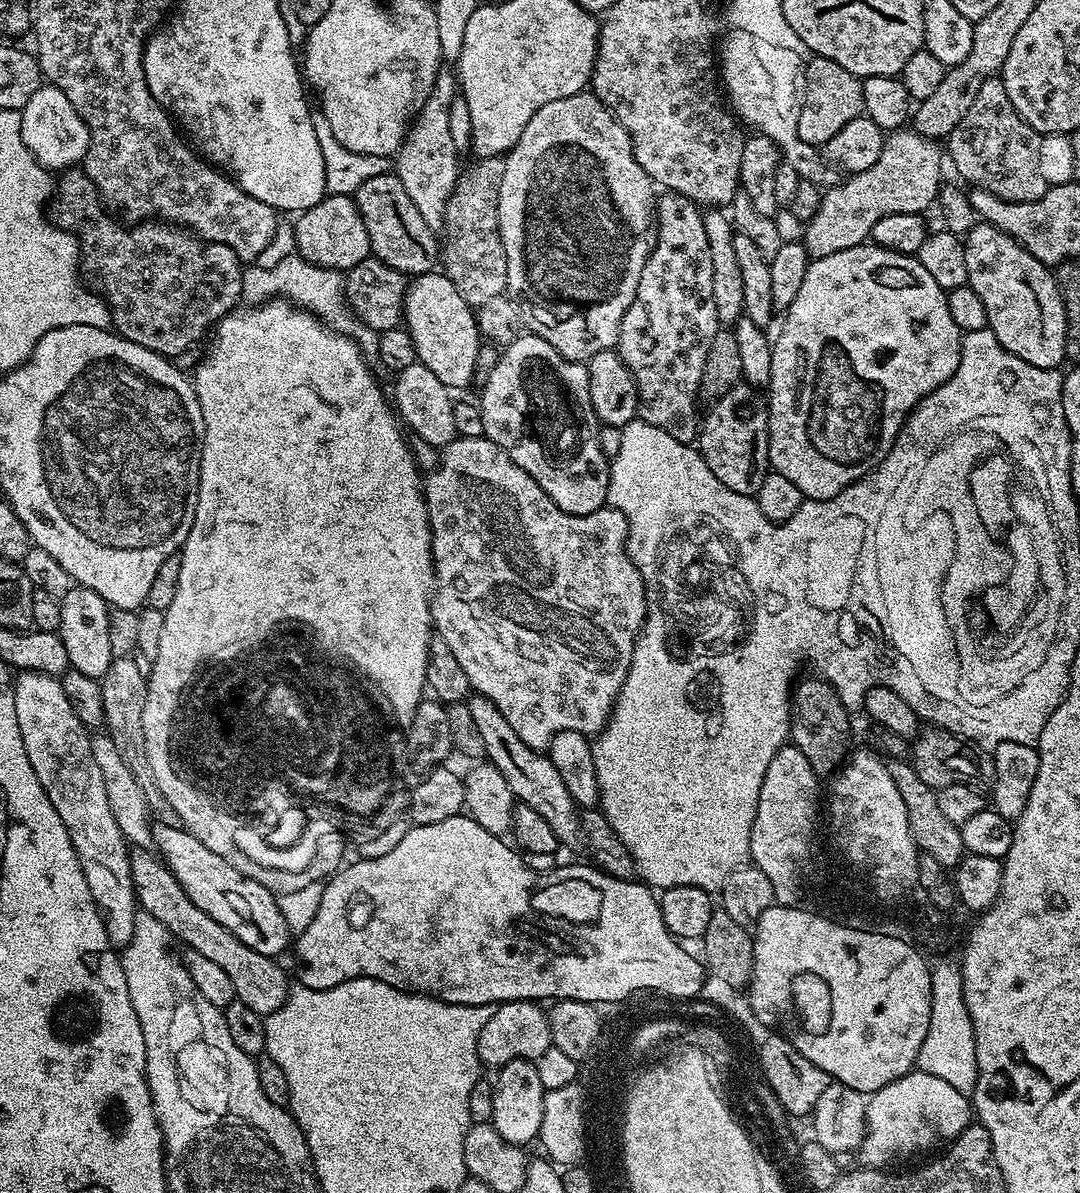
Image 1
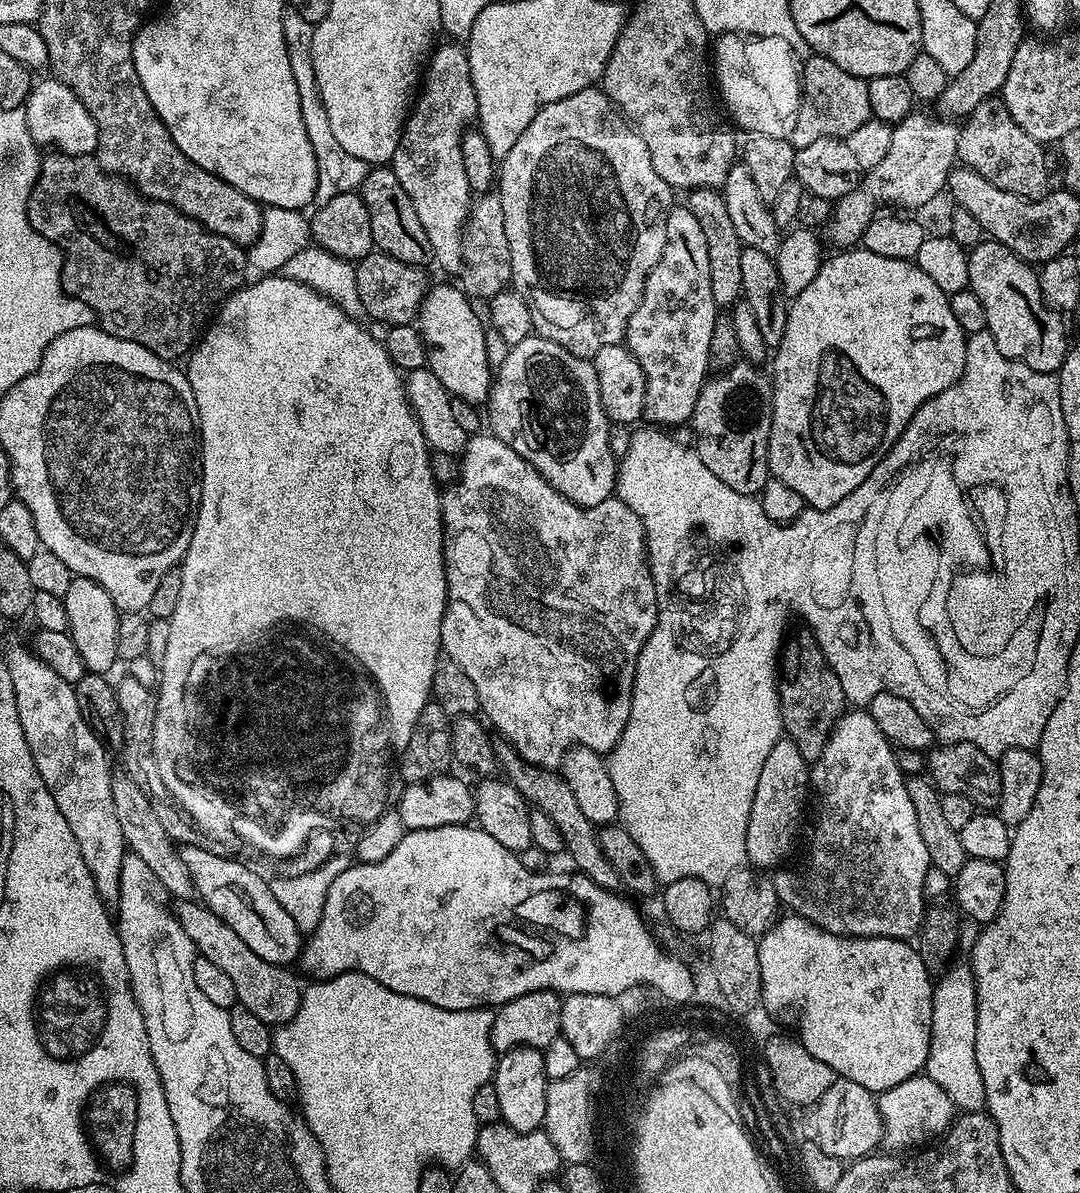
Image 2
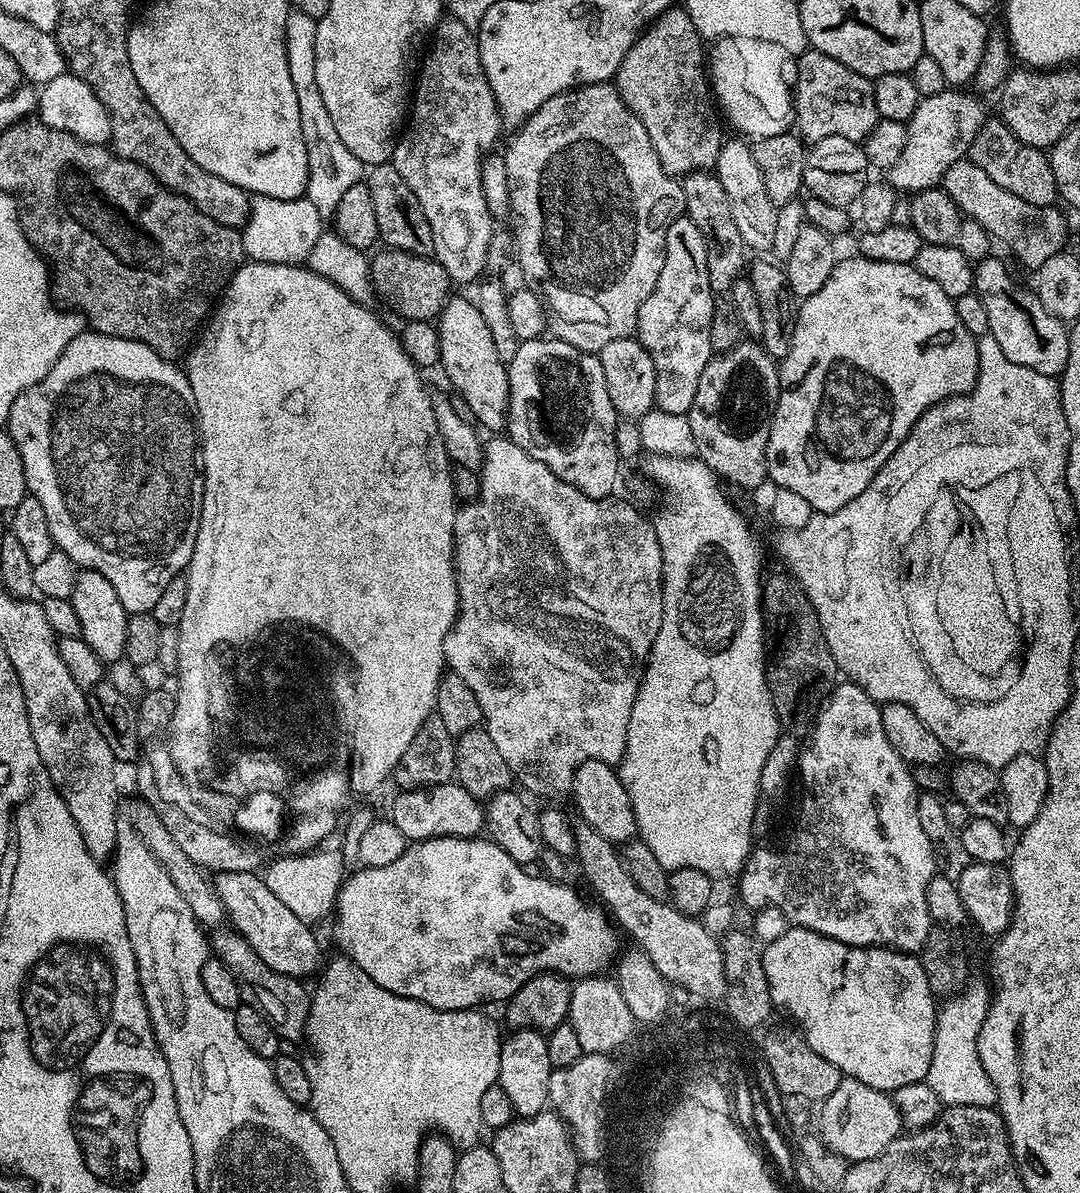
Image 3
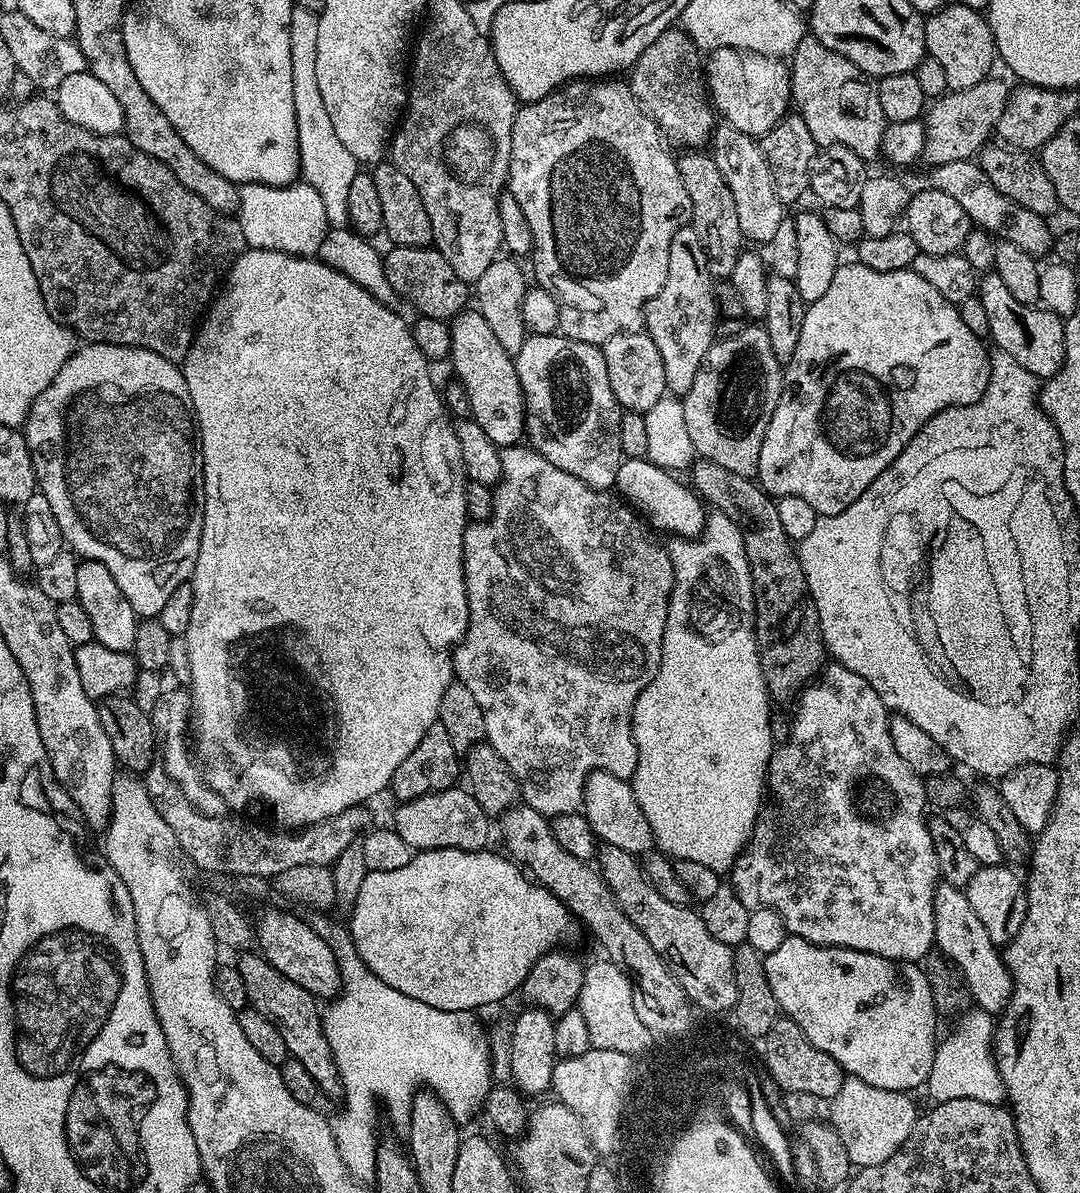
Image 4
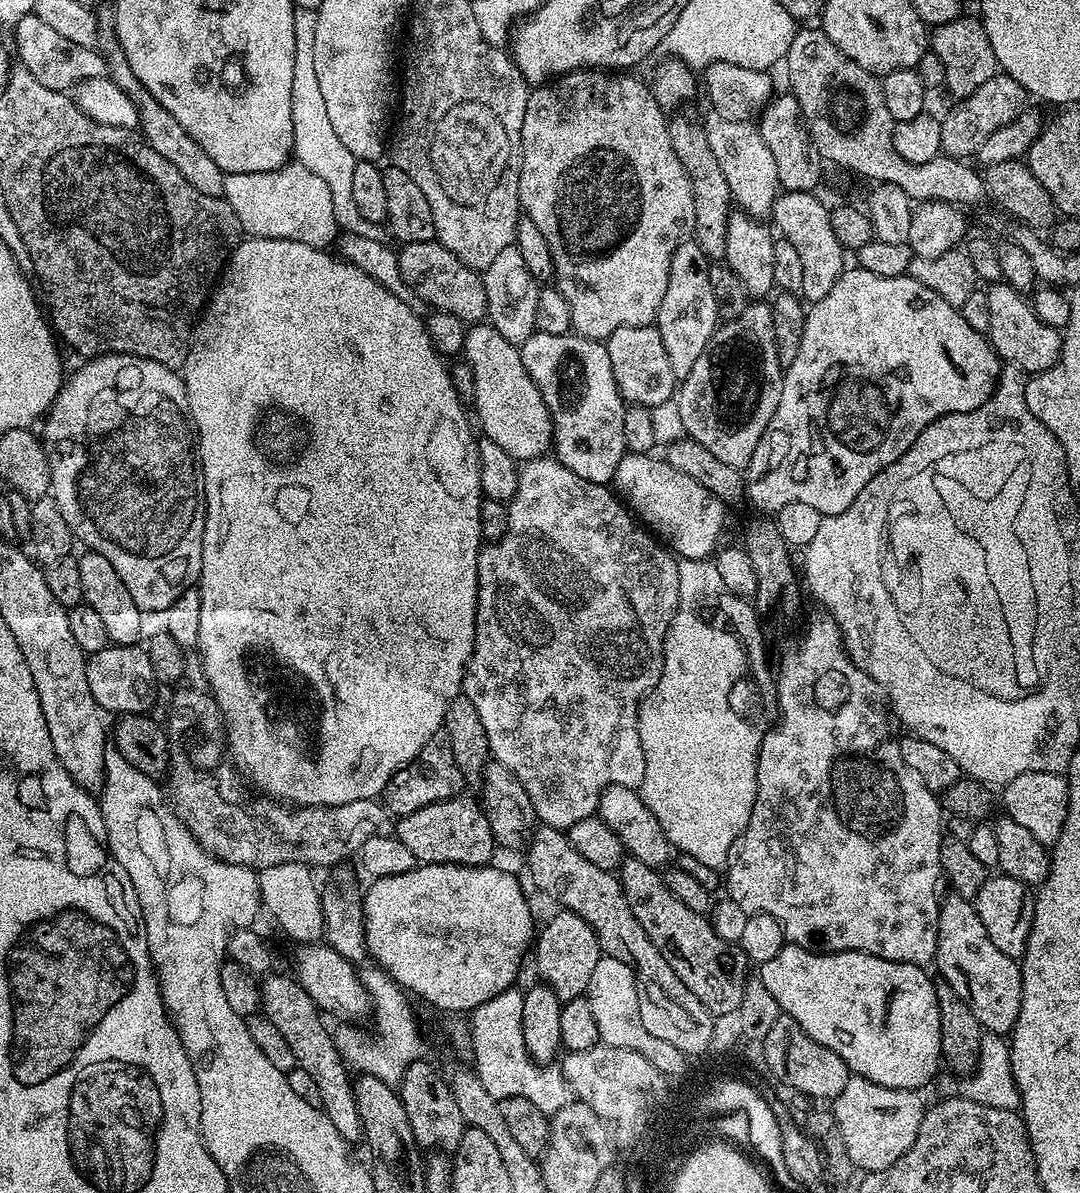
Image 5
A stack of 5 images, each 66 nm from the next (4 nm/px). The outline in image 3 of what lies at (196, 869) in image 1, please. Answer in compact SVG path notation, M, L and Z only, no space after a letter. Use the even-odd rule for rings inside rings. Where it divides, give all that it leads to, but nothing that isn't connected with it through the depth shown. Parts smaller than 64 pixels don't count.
M218 872L214 885L230 924L232 920L231 927L250 942L254 954L258 954L270 970L305 978L316 967L321 967L320 944L311 932L310 924L298 918L256 872Z

